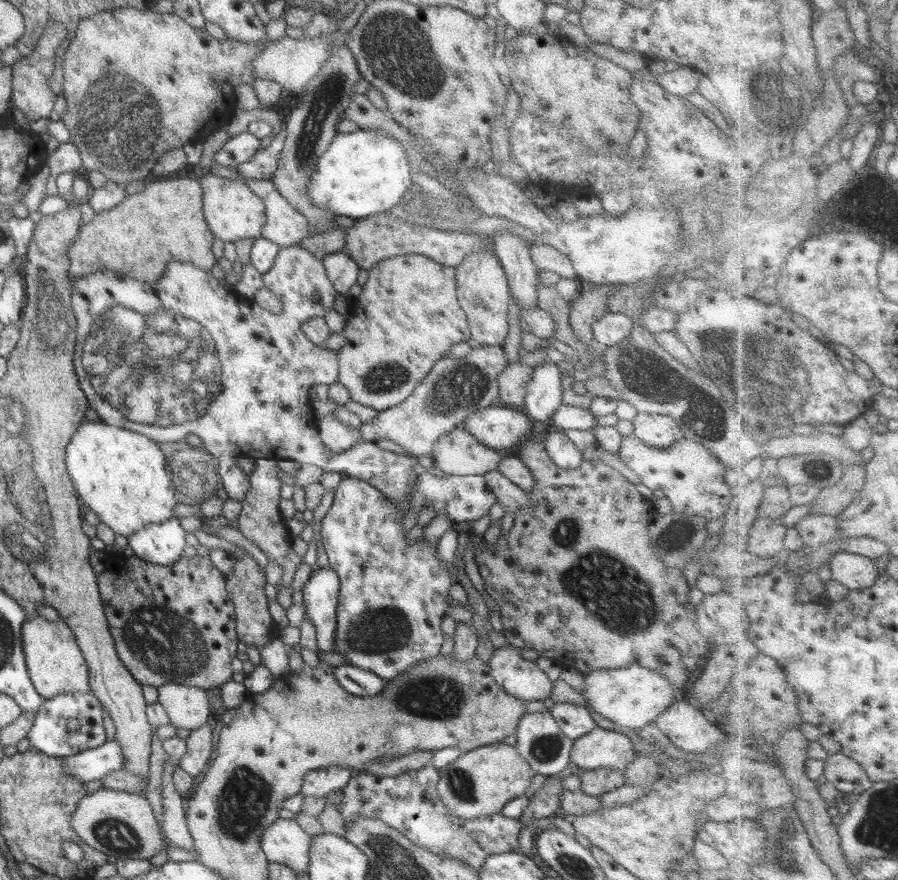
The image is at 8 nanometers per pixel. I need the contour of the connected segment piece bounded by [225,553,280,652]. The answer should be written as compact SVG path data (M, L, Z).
M244 553L243 555L233 555L236 562L234 562L232 572L226 573L226 591L230 596L231 602L236 609L236 632L239 641L246 643L246 645L255 647L257 652L262 650L262 646L268 646L272 642L272 638L278 636L279 626L276 625L269 613L269 600L265 595L265 585L267 579L265 570L260 568L256 560Z

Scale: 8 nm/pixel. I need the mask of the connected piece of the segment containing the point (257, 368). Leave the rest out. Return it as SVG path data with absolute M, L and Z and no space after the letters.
M288 246L281 248L273 267L262 278L264 287L282 300L282 314L272 314L244 296L232 294L210 270L182 261L168 261L162 276L153 282L109 270L97 270L76 278L72 282L71 298L78 342L74 365L75 371L81 375L80 388L85 392L89 406L99 414L100 421L137 432L157 443L184 441L189 434L201 438L204 442L202 450L206 450L213 461L214 479L204 476L203 471L177 471L179 480L168 490L175 490L180 495L204 496L217 484L225 488L232 500L244 500L250 490L249 476L234 458L250 457L296 460L326 472L339 472L346 477L368 481L391 502L408 500L418 480L419 474L414 470L417 457L382 450L377 442L364 440L350 450L331 453L321 441L308 391L313 384L336 384L339 360L337 351L315 345L302 332L301 326L332 310L338 295L323 262L304 248Z

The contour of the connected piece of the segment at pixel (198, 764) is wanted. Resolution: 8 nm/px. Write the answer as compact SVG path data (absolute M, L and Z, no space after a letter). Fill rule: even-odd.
M207 723L202 728L191 731L185 741L186 752L180 757L179 767L199 780L209 767L210 756L214 750L214 730Z

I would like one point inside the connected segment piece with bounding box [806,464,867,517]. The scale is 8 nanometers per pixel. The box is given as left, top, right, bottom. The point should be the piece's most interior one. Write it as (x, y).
(835, 500)

